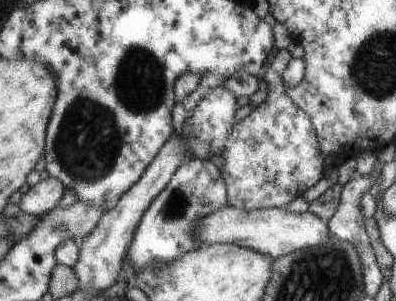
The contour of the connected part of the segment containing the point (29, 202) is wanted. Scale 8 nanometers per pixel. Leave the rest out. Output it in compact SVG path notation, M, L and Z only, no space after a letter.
M55 177L40 179L36 185L32 185L24 190L19 207L23 213L30 215L40 215L58 206L58 202L64 193L66 186L60 183Z

